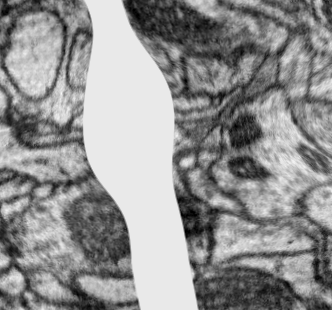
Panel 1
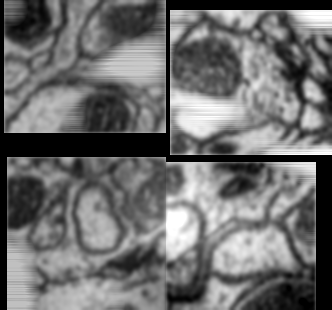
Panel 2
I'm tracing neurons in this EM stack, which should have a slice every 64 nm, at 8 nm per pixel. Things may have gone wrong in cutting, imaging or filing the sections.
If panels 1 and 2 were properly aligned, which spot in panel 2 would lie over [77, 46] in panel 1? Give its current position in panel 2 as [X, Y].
[54, 218]

